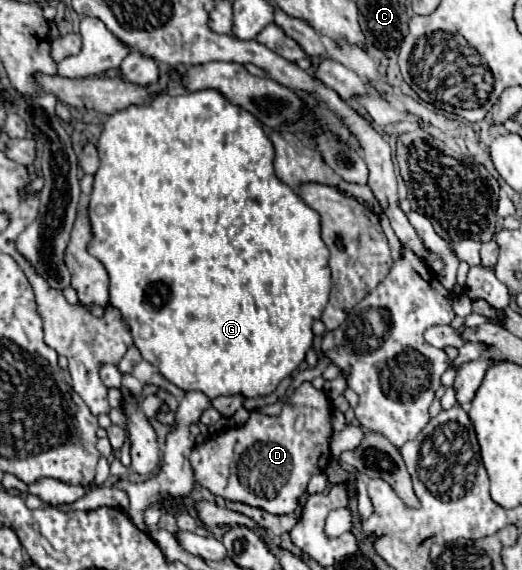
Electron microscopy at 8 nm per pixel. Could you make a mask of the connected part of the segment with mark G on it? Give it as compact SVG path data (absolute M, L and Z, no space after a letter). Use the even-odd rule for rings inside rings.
M200 90L180 96L158 94L148 106L128 106L104 118L104 128L98 138L98 156L100 168L94 176L94 190L90 194L90 224L94 234L88 252L104 264L110 276L110 304L122 310L122 318L128 322L134 346L140 350L142 358L156 366L174 386L184 392L200 390L212 400L232 394L242 394L246 398L272 394L276 386L304 362L312 346L312 322L322 316L328 304L330 268L328 248L320 238L320 216L304 204L290 186L274 176L274 146L264 134L262 124L240 106L228 102L218 90ZM156 208L160 212L158 216L152 214Z

